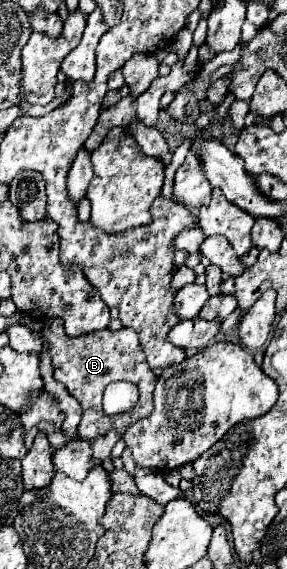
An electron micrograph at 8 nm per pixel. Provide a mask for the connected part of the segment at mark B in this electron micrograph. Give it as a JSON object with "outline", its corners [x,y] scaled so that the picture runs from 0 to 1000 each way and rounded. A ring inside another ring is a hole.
{"outline":[[[188,559],[167,562],[146,591],[174,612],[174,629],[188,643],[188,664],[230,678],[230,685],[286,710],[293,731],[286,745],[272,749],[272,766],[293,773],[334,773],[341,766],[362,766],[376,756],[411,756],[418,763],[439,759],[439,752],[467,742],[481,742],[495,731],[516,731],[530,724],[530,692],[537,692],[537,675],[544,661],[523,650],[509,626],[488,612],[488,598],[460,576],[425,576],[411,583],[390,583],[376,576],[321,583],[314,591],[279,591],[279,594],[244,594],[223,583],[216,562]],[[397,668],[439,668],[481,678],[481,707],[467,717],[446,724],[376,731],[355,721],[355,692],[362,682],[397,671]]]}

